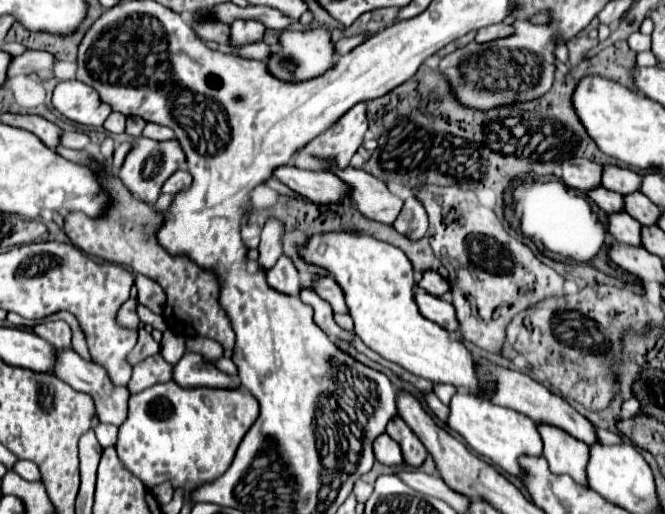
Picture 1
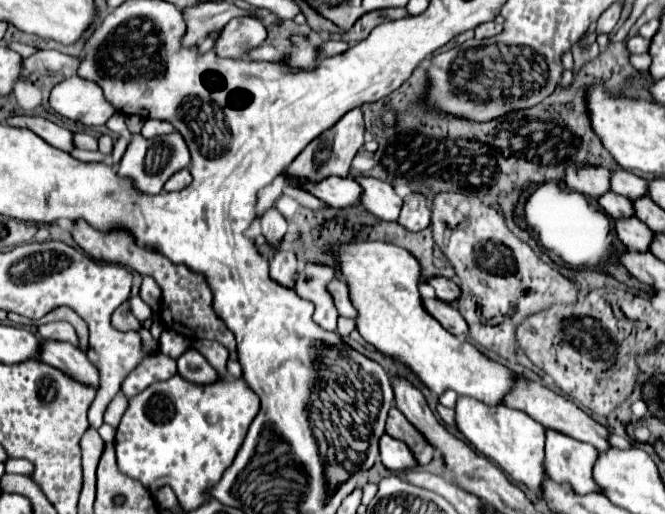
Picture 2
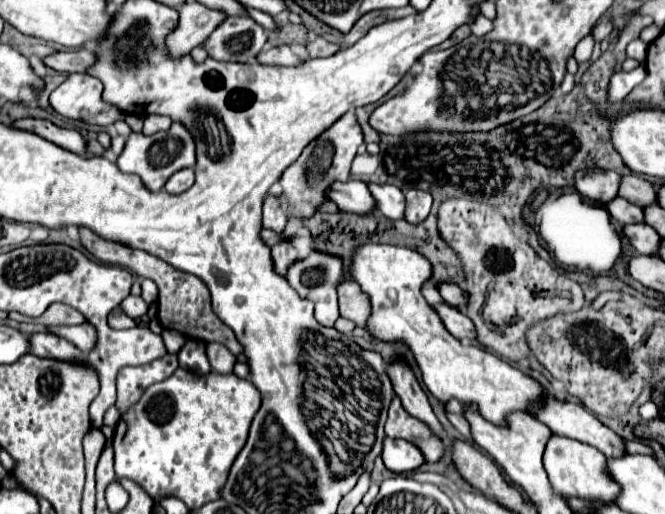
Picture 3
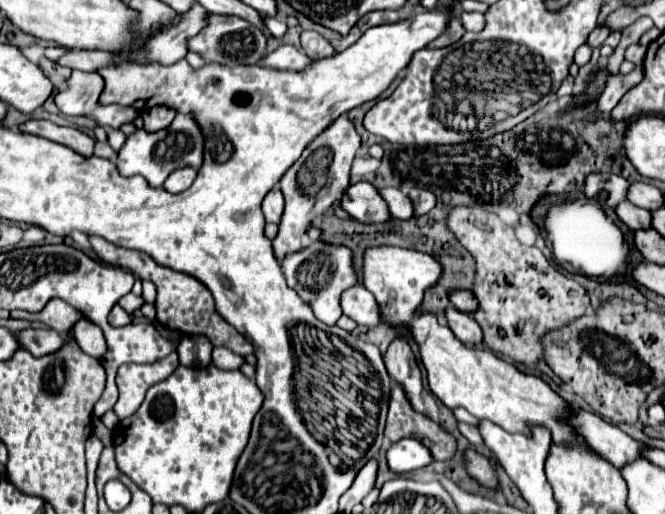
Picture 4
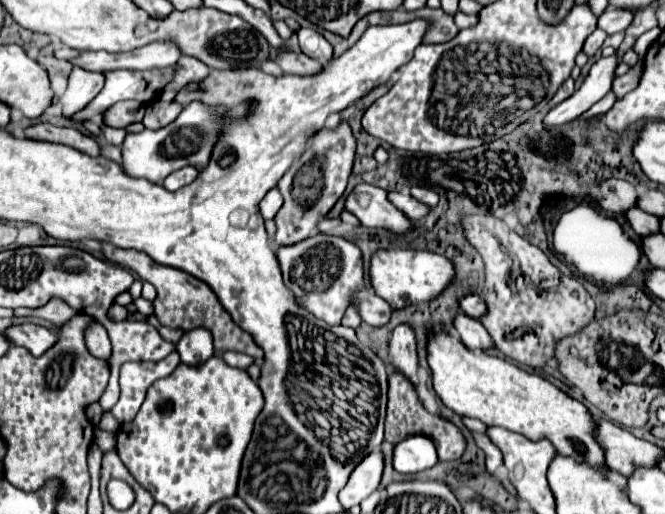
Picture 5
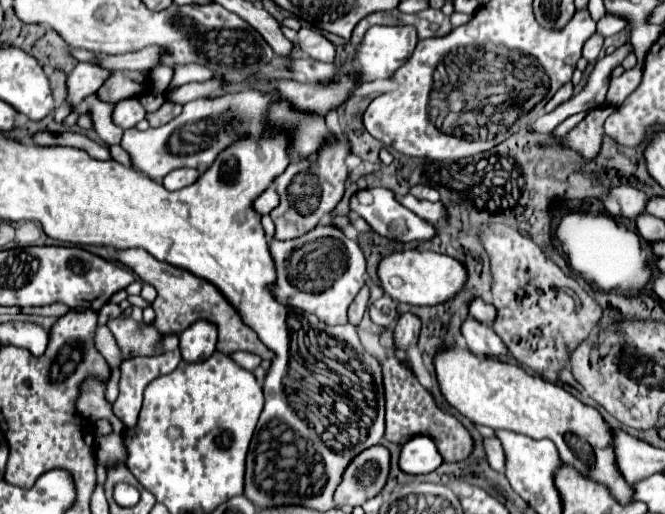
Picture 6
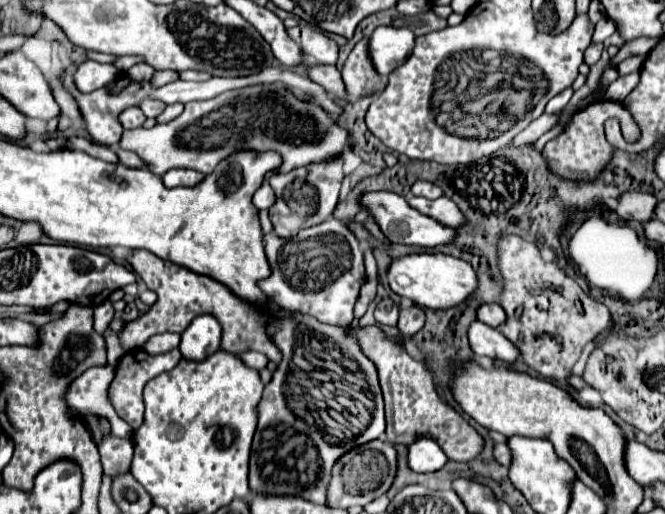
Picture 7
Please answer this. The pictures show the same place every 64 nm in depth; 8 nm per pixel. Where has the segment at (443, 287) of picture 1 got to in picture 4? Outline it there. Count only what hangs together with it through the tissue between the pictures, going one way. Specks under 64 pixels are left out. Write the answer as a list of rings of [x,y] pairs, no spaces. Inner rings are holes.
[[[468,290],[450,292],[450,302],[454,304],[454,308],[458,308],[460,312],[466,312],[466,314],[474,314],[478,310],[478,298]]]

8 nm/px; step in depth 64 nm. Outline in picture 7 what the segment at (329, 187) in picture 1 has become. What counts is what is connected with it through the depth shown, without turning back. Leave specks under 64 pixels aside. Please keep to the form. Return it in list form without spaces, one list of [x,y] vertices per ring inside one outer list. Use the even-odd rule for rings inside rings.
[[[370,192],[366,196],[362,196],[362,206],[368,206],[368,210],[372,212],[376,224],[380,226],[380,230],[394,242],[394,244],[414,244],[414,246],[422,246],[422,248],[436,248],[436,246],[444,246],[444,244],[452,244],[456,230],[448,228],[444,224],[440,224],[438,220],[432,220],[430,216],[420,214],[418,210],[410,208],[410,204],[392,192]]]

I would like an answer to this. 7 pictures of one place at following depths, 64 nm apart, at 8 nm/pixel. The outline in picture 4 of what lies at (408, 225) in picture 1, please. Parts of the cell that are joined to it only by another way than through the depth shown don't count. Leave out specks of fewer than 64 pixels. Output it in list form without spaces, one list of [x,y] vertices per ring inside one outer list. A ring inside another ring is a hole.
[[[412,188],[410,190],[410,198],[414,202],[416,216],[426,214],[426,212],[430,212],[436,206],[436,196],[430,190],[424,190],[424,188]]]

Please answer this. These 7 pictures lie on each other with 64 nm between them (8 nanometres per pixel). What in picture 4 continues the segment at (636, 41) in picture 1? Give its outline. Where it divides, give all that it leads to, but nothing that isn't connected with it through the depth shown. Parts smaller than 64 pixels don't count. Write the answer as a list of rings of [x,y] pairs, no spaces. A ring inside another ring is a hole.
[[[632,44],[632,46],[626,50],[626,60],[634,62],[636,66],[642,66],[644,54],[646,54],[646,48],[642,48],[640,44]]]

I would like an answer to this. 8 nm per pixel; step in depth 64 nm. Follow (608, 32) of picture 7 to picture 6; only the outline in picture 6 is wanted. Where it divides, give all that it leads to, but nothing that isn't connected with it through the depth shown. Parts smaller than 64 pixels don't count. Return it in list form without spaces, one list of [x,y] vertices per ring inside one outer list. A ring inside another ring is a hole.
[[[606,14],[604,18],[598,20],[598,34],[602,34],[604,38],[606,36],[614,36],[618,34],[620,30],[626,28],[626,20],[624,18],[618,18],[618,16],[612,16],[612,14]]]

